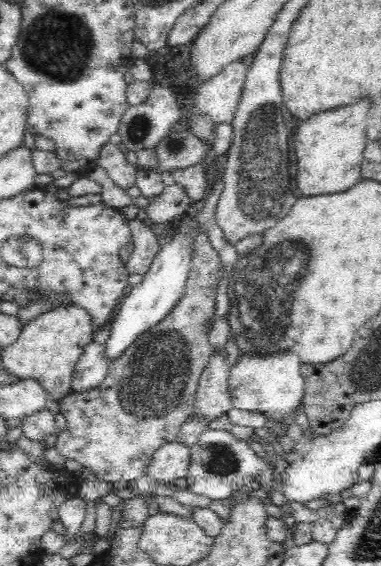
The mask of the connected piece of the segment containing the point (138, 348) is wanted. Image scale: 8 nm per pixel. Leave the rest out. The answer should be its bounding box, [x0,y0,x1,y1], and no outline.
[55,233,221,490]

